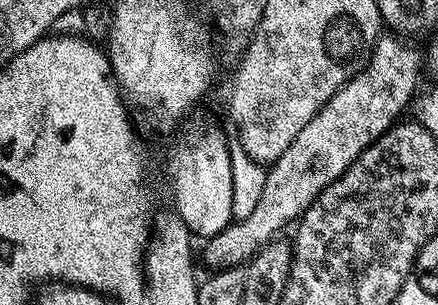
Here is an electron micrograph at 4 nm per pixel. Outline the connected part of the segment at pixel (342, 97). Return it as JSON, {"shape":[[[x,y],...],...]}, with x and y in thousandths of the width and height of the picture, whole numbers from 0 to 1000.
{"shape":[[[877,108],[840,207],[813,236],[763,318],[671,449],[671,462],[610,551],[598,649],[571,711],[523,728],[466,810],[466,862],[475,882],[543,875],[575,846],[621,787],[655,731],[674,734],[712,656],[740,626],[826,505],[831,485],[916,387],[913,361],[941,325],[963,233],[963,167],[941,141],[920,141],[904,108]]]}

